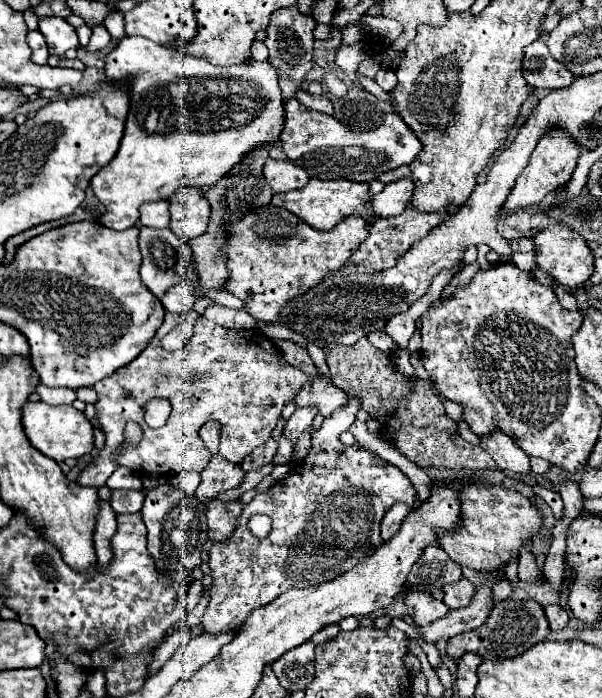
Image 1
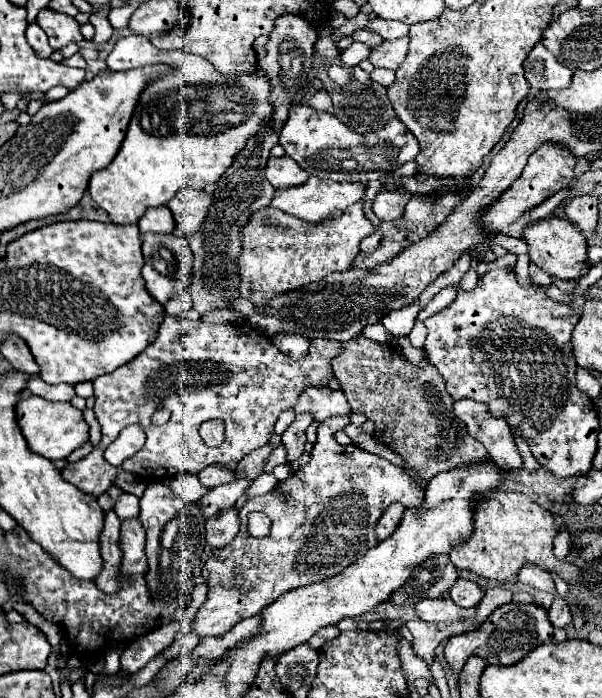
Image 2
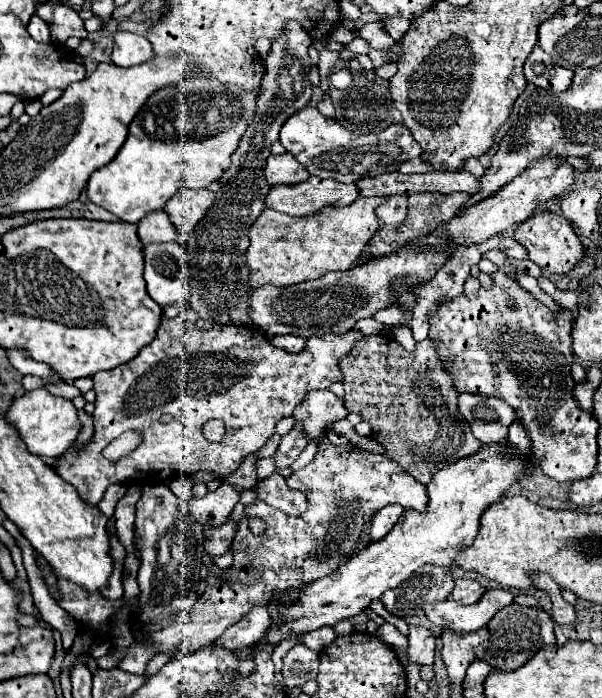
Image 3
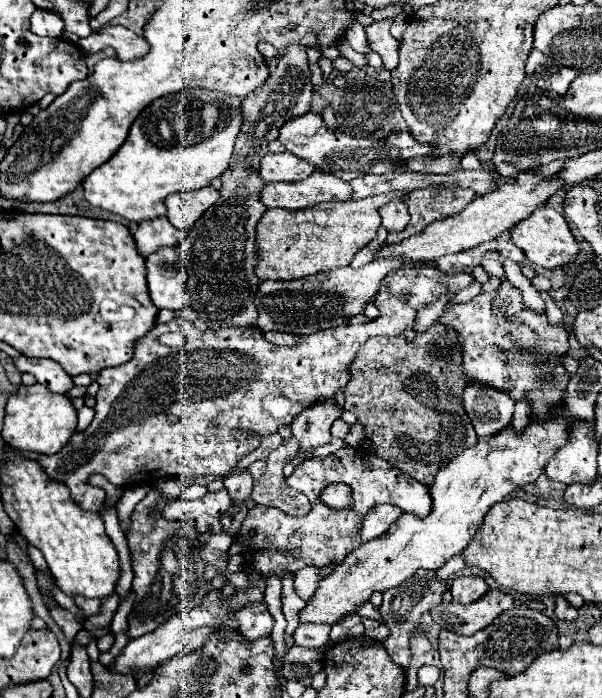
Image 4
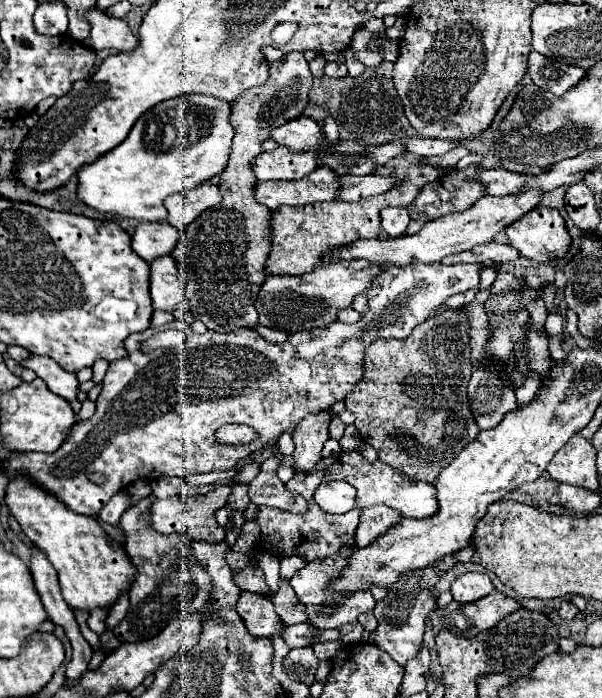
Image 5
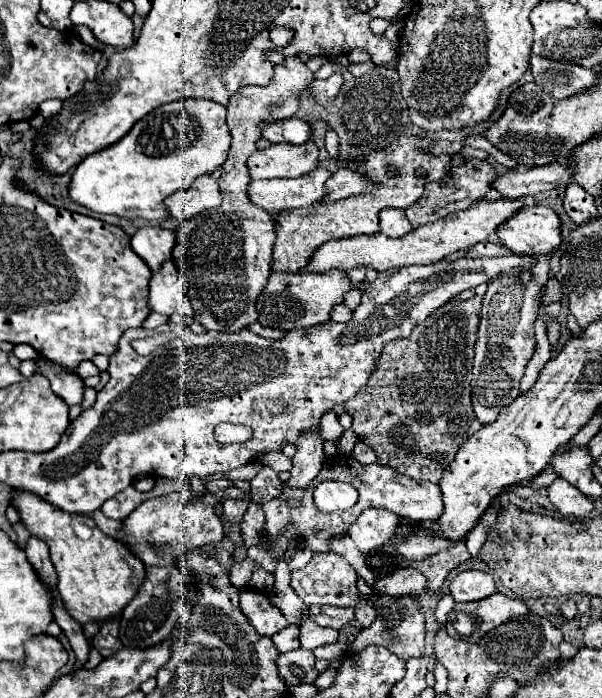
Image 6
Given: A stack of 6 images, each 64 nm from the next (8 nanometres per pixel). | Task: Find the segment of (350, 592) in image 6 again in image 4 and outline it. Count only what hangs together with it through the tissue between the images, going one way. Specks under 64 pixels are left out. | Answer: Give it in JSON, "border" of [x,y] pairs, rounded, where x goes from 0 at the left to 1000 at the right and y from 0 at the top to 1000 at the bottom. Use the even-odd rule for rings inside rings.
{"border":[[[545,811],[542,817],[532,817],[532,814],[505,814],[505,817],[498,817],[492,822],[492,828],[488,828],[488,840],[492,840],[492,848],[498,851],[498,857],[512,862],[515,854],[522,851],[522,845],[525,845],[525,837],[538,825],[545,825],[551,817],[555,817],[555,811]]]}

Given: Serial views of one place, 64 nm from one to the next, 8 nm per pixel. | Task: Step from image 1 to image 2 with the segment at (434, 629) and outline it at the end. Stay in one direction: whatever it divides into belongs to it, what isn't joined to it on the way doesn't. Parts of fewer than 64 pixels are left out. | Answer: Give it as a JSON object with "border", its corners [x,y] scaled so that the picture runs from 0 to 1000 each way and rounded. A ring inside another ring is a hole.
{"border":[[[688,885],[688,888],[678,888],[674,897],[688,911],[688,923],[684,923],[688,934],[701,946],[708,946],[708,951],[718,951],[721,931],[738,914],[791,903],[797,894],[777,894],[777,888],[764,888],[764,894],[711,894]]]}

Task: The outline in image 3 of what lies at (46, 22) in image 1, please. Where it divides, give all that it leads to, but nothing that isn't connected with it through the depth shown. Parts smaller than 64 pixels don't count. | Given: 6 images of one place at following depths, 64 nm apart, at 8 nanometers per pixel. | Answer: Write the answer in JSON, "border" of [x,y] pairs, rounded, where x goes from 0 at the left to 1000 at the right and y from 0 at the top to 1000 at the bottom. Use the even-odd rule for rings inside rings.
{"border":[[[73,3],[60,9],[60,20],[86,34],[86,60],[93,63],[106,63],[116,52],[126,52],[133,57],[146,52],[130,17],[103,9],[100,3]]]}

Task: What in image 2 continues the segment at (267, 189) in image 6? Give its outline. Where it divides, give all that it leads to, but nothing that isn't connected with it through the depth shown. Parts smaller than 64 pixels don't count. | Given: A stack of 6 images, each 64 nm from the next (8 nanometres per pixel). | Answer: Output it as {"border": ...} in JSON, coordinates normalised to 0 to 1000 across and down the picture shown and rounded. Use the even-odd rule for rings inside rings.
{"border":[[[515,252],[512,261],[502,264],[502,266],[458,272],[455,287],[452,287],[449,295],[462,298],[462,301],[472,301],[485,309],[495,309],[508,318],[528,321],[528,318],[538,318],[542,312],[558,312],[558,309],[571,307],[571,301],[578,295],[585,295],[588,289],[598,289],[605,284],[605,275],[608,275],[605,261],[555,261],[555,258],[545,258],[545,255]]]}

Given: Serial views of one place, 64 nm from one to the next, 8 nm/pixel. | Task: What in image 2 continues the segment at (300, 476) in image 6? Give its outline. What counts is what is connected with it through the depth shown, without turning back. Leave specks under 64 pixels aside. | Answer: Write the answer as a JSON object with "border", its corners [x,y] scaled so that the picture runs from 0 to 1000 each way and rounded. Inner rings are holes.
{"border":[[[522,553],[508,556],[498,564],[498,573],[488,582],[492,593],[515,590],[522,602],[535,605],[548,596],[578,596],[581,579],[568,559],[551,559],[548,553]]]}

